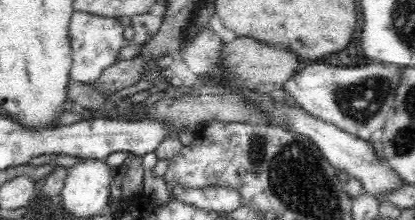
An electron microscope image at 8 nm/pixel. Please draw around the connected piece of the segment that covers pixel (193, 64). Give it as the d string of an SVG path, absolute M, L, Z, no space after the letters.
M207 25L193 37L193 41L182 45L181 54L185 57L189 70L197 78L203 78L218 71L222 45L221 39Z

